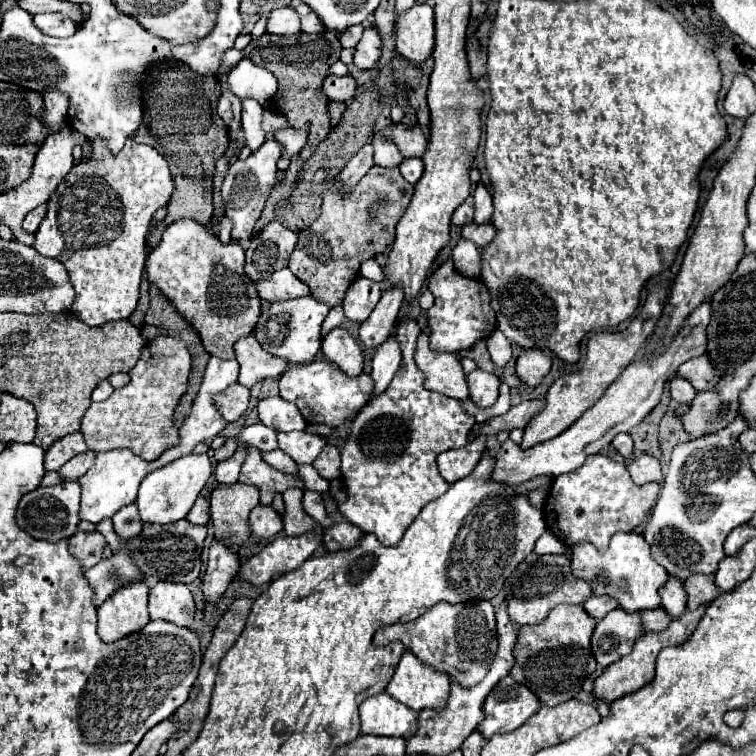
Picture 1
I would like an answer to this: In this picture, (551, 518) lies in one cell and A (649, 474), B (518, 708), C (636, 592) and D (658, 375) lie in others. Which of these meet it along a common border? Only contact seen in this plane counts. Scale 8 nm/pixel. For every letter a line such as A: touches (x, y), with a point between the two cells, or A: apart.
A: touches (637, 483)
B: apart
C: touches (596, 546)
D: touches (580, 466)

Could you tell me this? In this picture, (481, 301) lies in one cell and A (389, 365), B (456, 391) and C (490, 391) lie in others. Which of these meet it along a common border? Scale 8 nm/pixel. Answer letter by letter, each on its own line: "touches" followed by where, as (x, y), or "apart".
A: apart
B: touches (439, 351)
C: apart

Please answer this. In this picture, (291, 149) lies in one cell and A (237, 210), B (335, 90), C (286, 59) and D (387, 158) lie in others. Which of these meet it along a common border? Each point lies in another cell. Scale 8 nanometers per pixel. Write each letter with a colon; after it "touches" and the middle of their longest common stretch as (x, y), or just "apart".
A: touches (281, 146)
B: apart
C: touches (306, 139)
D: apart

